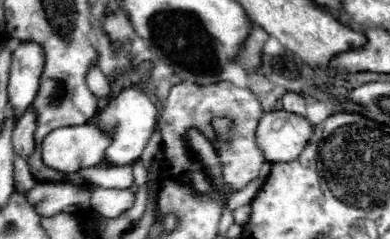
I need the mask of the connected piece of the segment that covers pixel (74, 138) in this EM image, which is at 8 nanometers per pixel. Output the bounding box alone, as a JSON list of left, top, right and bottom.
[42,121,110,173]

